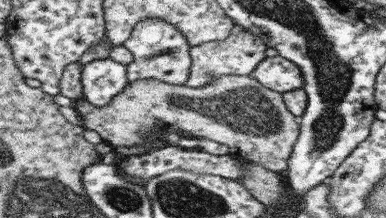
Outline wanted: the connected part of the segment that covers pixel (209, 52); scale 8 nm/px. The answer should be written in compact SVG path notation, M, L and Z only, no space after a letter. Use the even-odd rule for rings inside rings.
M234 24L227 38L220 41L204 42L190 48L189 54L192 63L188 81L183 85L201 88L220 76L247 76L259 66L262 60L265 60L267 48L268 46L258 36L246 31L241 25Z

